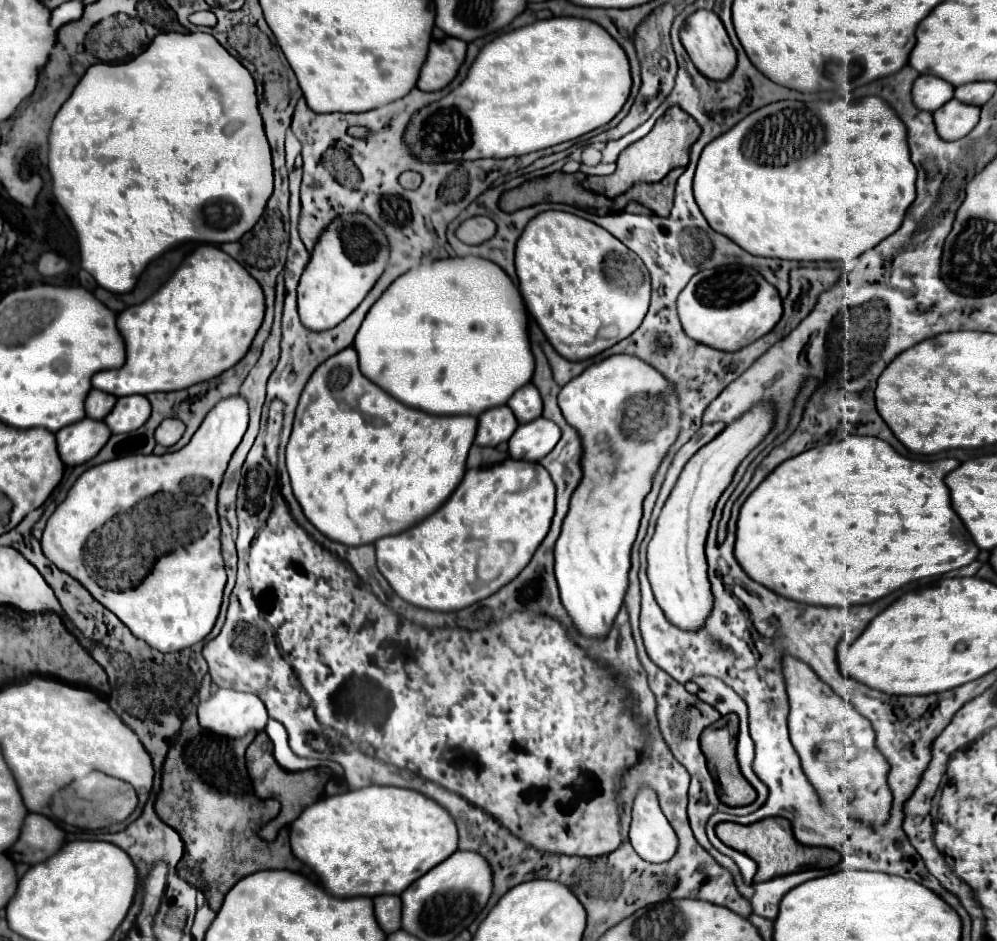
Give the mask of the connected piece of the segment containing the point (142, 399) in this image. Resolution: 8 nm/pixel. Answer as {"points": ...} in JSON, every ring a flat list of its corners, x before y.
{"points":[[122,396,118,398,114,410,104,418,112,434,134,432,150,416,150,402,146,396]]}

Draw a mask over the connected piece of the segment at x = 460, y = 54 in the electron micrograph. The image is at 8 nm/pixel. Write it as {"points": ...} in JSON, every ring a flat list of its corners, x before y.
{"points":[[444,38,442,42,430,42,428,58,420,70,418,88,432,92,450,84,466,56,466,42,460,38]]}

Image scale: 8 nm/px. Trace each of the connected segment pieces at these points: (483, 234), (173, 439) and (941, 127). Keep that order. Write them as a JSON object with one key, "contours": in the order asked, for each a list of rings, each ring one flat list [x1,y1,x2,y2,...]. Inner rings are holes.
{"contours":[[[474,216,460,224,458,238,466,244,482,244,496,234,496,224,488,216]],[[168,418,158,426,158,430,154,432,154,438,158,444,168,448,168,446,176,444,182,438,182,434,184,434,184,424,176,418]],[[952,98,950,102,946,102,946,106,934,112,934,124,938,136,948,142,964,138,978,124,978,118,980,118,978,106,958,102,956,98]]]}

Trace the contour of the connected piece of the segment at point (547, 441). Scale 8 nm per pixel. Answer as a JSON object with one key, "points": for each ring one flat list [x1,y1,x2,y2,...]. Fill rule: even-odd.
{"points":[[536,418,528,424,520,424,508,440,510,456,514,460,538,462,560,440,560,428,548,418]]}

